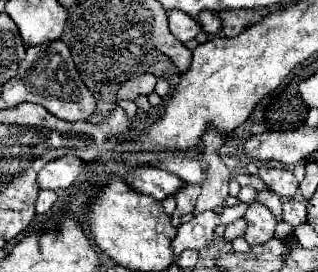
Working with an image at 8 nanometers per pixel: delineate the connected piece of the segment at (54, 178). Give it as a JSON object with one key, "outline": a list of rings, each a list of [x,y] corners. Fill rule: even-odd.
{"outline":[[[60,156],[52,162],[48,162],[40,174],[38,174],[38,184],[40,188],[48,188],[48,190],[60,190],[60,188],[68,188],[80,174],[84,172],[84,160],[80,160],[78,156]]]}

